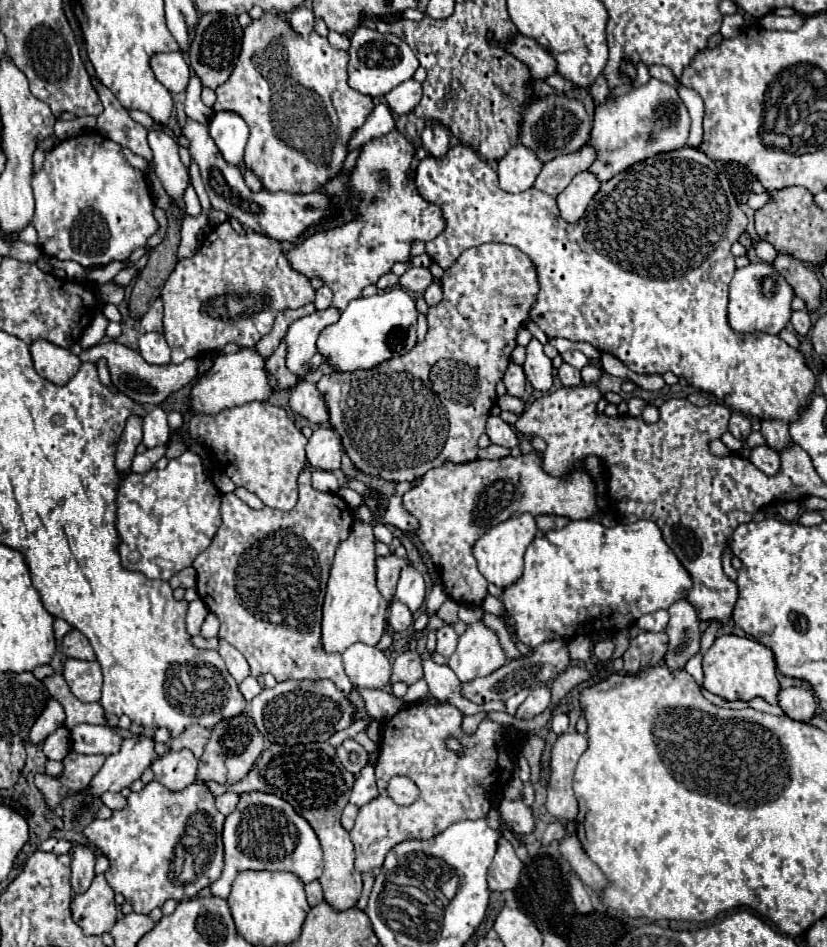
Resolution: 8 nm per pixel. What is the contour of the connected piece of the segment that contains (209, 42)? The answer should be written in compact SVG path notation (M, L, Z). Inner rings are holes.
M205 13L197 27L195 27L195 37L191 41L189 49L189 59L191 59L191 69L193 73L201 79L203 87L217 89L221 83L229 79L233 73L233 67L239 59L241 51L241 39L243 39L243 27L237 21L237 15L229 13Z

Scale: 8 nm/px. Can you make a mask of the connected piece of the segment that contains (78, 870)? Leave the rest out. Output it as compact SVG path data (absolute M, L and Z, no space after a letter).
M77 845L73 849L73 873L71 885L73 893L85 893L95 877L95 851L89 845Z

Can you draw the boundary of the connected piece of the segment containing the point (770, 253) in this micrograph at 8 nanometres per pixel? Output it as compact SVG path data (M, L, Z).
M767 241L755 243L755 253L757 253L759 259L763 259L763 261L767 261L767 263L773 263L775 257L777 257L777 249L775 249L771 243L767 243Z

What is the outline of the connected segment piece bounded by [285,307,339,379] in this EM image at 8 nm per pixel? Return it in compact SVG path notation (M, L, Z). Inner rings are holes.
M329 307L325 311L315 311L313 315L297 319L285 333L287 343L287 369L303 379L307 373L317 371L325 357L317 351L317 337L333 321L339 319L339 311Z

